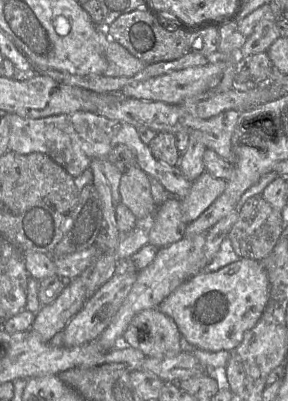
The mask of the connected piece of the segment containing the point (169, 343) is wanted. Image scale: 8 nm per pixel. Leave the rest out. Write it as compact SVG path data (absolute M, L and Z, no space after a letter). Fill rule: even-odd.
M158 308L137 313L130 321L122 344L139 349L146 357L169 358L179 354L181 334L172 318Z

